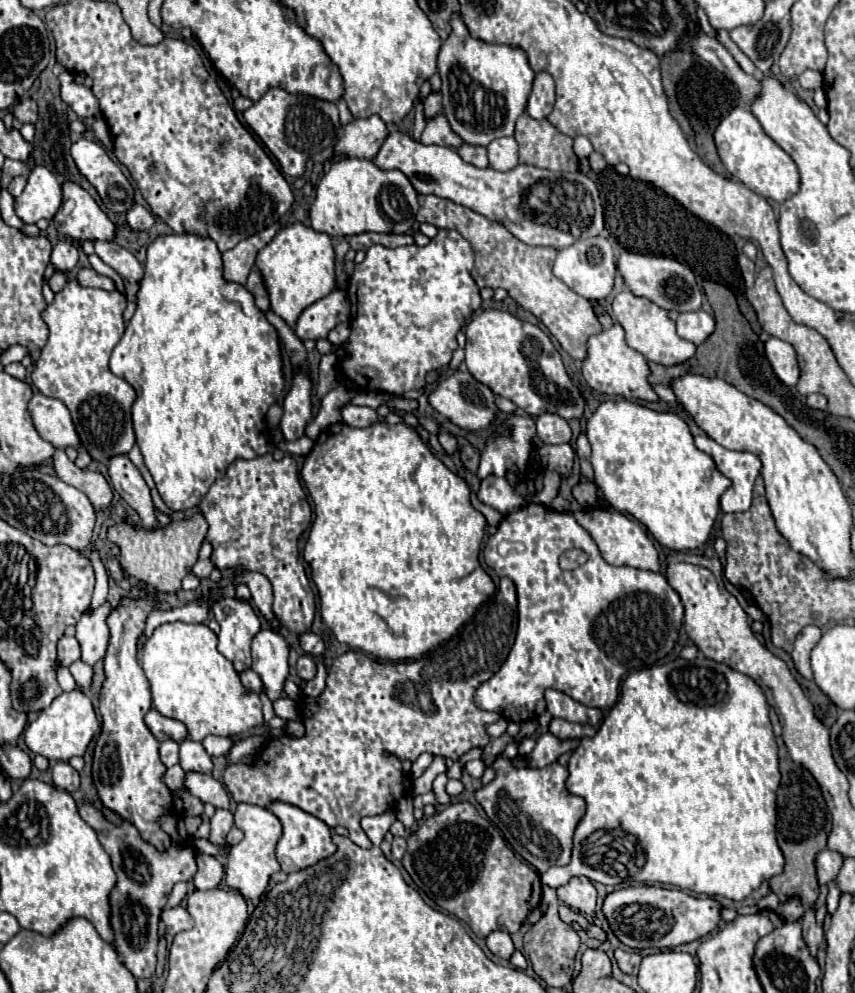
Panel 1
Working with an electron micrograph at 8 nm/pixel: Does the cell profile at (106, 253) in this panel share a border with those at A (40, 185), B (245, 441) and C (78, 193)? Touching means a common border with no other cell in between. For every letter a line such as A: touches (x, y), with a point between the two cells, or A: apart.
A: apart
B: touches (143, 272)
C: touches (103, 239)

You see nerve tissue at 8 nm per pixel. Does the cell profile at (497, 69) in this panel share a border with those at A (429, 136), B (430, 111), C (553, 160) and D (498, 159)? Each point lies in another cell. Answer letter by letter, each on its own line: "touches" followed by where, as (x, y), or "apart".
A: touches (452, 129)
B: touches (441, 102)
C: touches (516, 121)
D: touches (499, 137)

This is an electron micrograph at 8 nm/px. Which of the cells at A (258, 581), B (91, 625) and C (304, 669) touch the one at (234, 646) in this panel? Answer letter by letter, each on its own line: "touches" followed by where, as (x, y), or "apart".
A: touches (254, 608)
B: apart
C: apart

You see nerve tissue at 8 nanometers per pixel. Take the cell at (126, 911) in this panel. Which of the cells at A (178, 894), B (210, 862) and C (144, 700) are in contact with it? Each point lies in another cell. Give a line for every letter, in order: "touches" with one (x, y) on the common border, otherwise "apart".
A: touches (171, 891)
B: touches (196, 866)
C: touches (142, 837)

